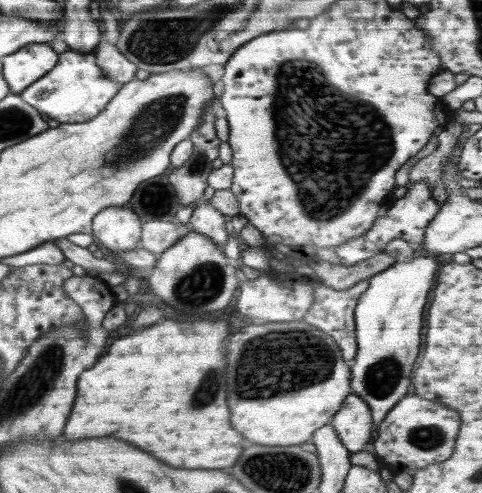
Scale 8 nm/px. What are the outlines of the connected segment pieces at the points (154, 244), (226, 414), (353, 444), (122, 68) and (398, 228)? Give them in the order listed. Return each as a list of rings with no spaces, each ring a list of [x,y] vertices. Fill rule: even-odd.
[[[163,219],[144,222],[141,226],[139,247],[160,254],[177,244],[191,231],[192,228],[189,222],[180,223],[180,221],[176,220]]]
[[[211,316],[203,318],[194,318],[194,322],[174,322],[174,320],[166,320],[162,324],[154,324],[154,326],[148,326],[148,328],[142,328],[142,330],[136,330],[134,334],[130,336],[124,336],[124,338],[118,338],[112,346],[110,346],[110,352],[104,354],[92,368],[88,368],[84,374],[80,374],[78,378],[78,396],[76,396],[76,402],[72,406],[72,412],[70,412],[70,418],[64,426],[64,436],[66,440],[82,440],[82,438],[100,438],[100,436],[114,436],[114,438],[120,438],[120,440],[128,440],[128,444],[144,450],[144,452],[150,452],[154,458],[158,458],[160,462],[168,464],[168,466],[174,466],[174,468],[206,468],[206,470],[220,470],[220,468],[228,468],[232,466],[240,453],[242,453],[243,446],[247,443],[244,442],[244,436],[236,430],[232,430],[230,426],[230,410],[226,406],[226,392],[224,392],[224,348],[222,348],[222,342],[226,336],[230,336],[232,332],[226,322],[222,320],[214,320]]]
[[[352,392],[344,399],[330,423],[336,429],[342,445],[351,453],[364,450],[375,436],[368,403]]]
[[[103,35],[93,52],[104,77],[120,81],[122,84],[135,78],[138,67],[132,64],[114,44],[105,41]]]
[[[424,182],[408,186],[406,194],[401,199],[392,200],[386,214],[376,217],[372,227],[364,235],[354,239],[350,238],[345,244],[335,247],[335,252],[338,254],[338,258],[340,258],[340,264],[346,266],[358,264],[371,256],[376,256],[384,250],[386,244],[389,244],[396,238],[401,238],[415,247],[420,247],[424,239],[426,227],[430,224],[436,212],[438,212],[438,203],[432,198],[431,191],[430,186],[426,186]],[[430,201],[434,201],[433,208],[428,208]]]

